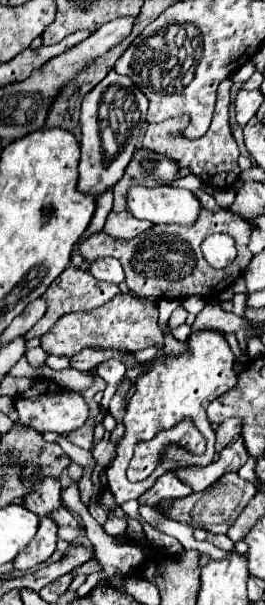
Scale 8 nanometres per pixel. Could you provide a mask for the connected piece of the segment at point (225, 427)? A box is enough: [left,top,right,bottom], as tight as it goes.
[216,418,242,454]

